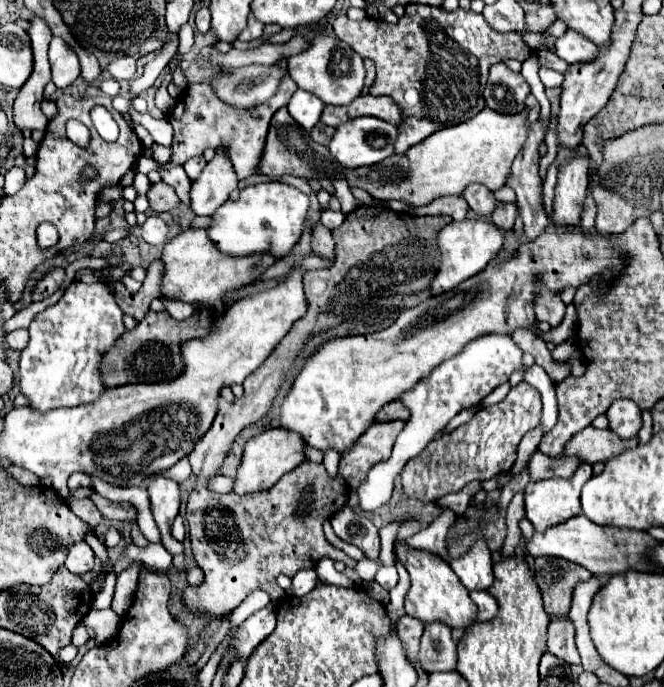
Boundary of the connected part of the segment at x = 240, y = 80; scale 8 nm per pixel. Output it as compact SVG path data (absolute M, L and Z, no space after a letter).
M245 66L213 80L213 90L227 104L253 108L277 92L279 80L281 72L275 66Z

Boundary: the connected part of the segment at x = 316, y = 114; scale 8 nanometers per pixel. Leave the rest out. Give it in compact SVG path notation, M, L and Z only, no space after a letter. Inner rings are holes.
M297 90L297 92L291 96L289 104L287 104L289 114L291 114L301 126L305 126L307 130L311 130L311 128L321 120L323 108L325 108L325 104L323 104L317 96L313 96L311 92L305 92L305 90Z

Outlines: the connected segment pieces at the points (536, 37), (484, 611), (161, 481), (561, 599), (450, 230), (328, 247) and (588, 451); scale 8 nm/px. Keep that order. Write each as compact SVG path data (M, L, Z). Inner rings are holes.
M523 34L523 40L535 50L543 50L543 48L549 48L549 50L553 50L553 44L555 44L555 36L547 36L547 34Z
M471 592L471 600L479 608L479 614L477 614L479 622L489 622L489 620L493 620L493 616L497 616L499 604L489 592Z
M157 472L151 476L147 490L149 490L149 498L151 498L153 518L161 530L163 546L167 548L167 552L171 556L183 554L183 550L185 550L183 544L171 536L171 522L175 520L175 516L179 512L179 484L175 480L171 480L169 476L165 476L163 472Z
M537 558L535 580L543 594L547 614L567 614L573 598L573 588L581 580L591 580L591 572L585 568L565 562L563 558Z
M475 218L475 220L461 220L461 222L449 222L441 232L439 232L439 248L441 248L441 268L435 276L435 280L431 282L431 290L433 294L443 294L447 290L453 290L457 284L461 284L463 280L479 274L491 260L497 258L497 254L501 252L505 242L505 234L503 230L499 230L497 226L493 226L489 220L483 218Z
M315 224L311 248L313 248L313 254L317 254L321 258L335 258L335 244L333 244L331 230L325 228L323 224Z
M587 426L565 444L563 456L577 456L581 462L597 464L597 462L607 462L613 456L619 456L621 452L635 446L637 438L621 440L611 430L597 430L593 426Z

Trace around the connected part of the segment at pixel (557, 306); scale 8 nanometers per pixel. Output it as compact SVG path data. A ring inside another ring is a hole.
M539 282L539 294L537 300L533 300L533 310L537 320L545 320L551 326L557 326L565 316L565 302L559 294L549 292L549 288Z

